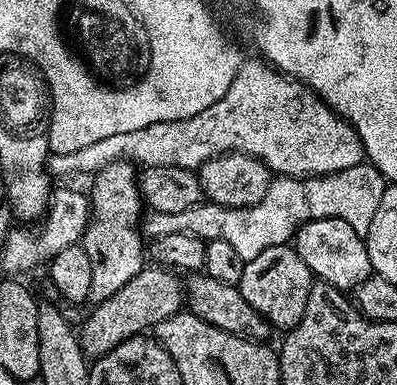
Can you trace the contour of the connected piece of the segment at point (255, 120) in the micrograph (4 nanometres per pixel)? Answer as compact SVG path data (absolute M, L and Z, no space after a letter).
M253 56L249 62L248 59L241 61L230 88L226 88L226 94L205 110L198 112L193 118L150 124L146 128L138 128L138 132L118 132L114 136L106 136L106 140L86 144L86 148L78 148L78 152L52 154L48 159L47 169L53 175L92 176L97 170L106 168L106 164L123 160L139 164L141 167L180 166L183 170L196 170L207 158L225 152L252 154L255 158L262 159L273 175L290 178L336 174L339 170L349 170L351 166L361 165L365 161L364 147L360 144L358 132L350 123L334 113L325 104L324 99L315 94L309 86L305 86L289 74L283 74L281 70L268 65L259 57Z

